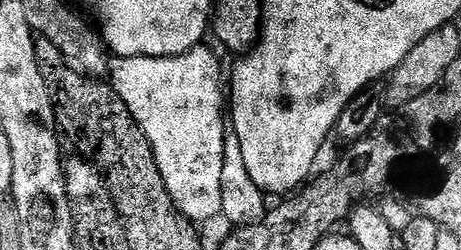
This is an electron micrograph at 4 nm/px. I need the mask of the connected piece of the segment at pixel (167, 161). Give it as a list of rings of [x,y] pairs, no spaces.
[[[196,48],[189,54],[178,54],[172,58],[129,58],[118,63],[119,67],[115,70],[115,94],[120,98],[121,101],[127,105],[127,110],[131,113],[133,121],[139,125],[139,130],[143,133],[145,141],[151,145],[151,154],[155,157],[155,166],[159,169],[159,178],[163,181],[165,189],[171,193],[171,198],[176,202],[178,213],[182,217],[190,220],[195,224],[206,223],[207,220],[204,214],[210,214],[208,208],[202,207],[203,189],[207,182],[207,165],[209,159],[212,157],[213,148],[211,148],[211,137],[215,134],[215,129],[219,126],[219,113],[224,113],[225,110],[225,86],[219,83],[219,62],[210,54],[209,51],[203,50],[204,48]]]

